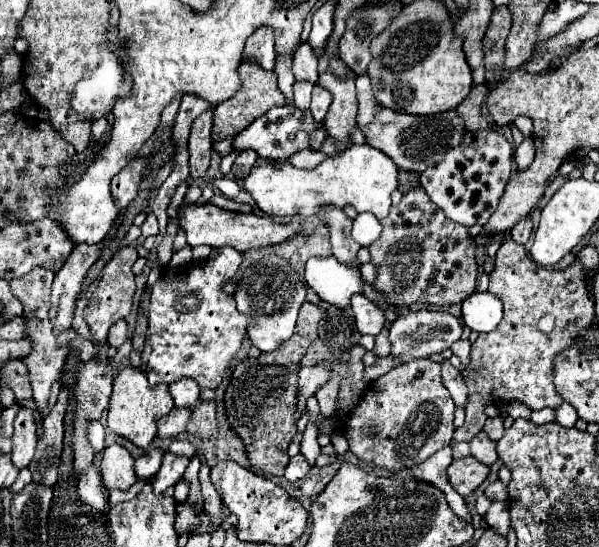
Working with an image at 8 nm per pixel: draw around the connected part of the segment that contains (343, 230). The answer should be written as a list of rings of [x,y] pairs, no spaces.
[[[325,204],[319,208],[317,218],[329,226],[331,230],[331,246],[333,246],[333,256],[347,264],[347,266],[355,266],[357,270],[361,268],[361,262],[357,260],[357,252],[361,248],[361,244],[357,244],[351,236],[351,224],[353,220],[337,206]]]

